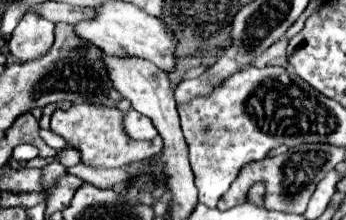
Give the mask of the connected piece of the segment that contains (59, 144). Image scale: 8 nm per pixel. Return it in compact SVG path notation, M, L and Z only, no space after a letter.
M40 129L40 137L42 137L50 147L54 147L56 151L62 151L62 149L66 147L66 141L64 141L60 135L52 133L52 131L44 131L44 129Z

